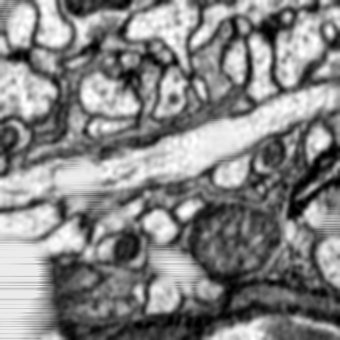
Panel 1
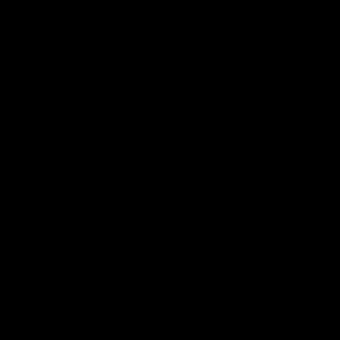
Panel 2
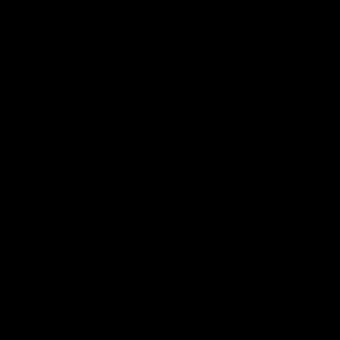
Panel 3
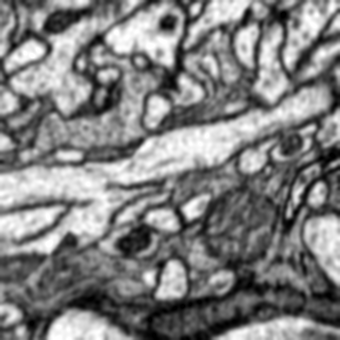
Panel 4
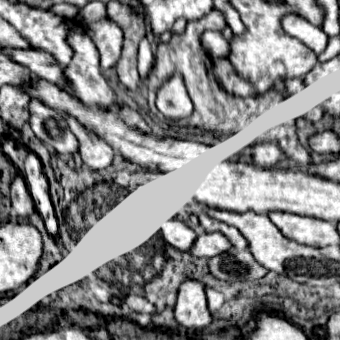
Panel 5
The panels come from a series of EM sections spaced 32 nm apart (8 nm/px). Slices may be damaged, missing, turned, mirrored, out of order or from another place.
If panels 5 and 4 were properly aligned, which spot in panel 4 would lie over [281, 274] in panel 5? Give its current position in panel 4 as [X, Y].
[76, 251]

